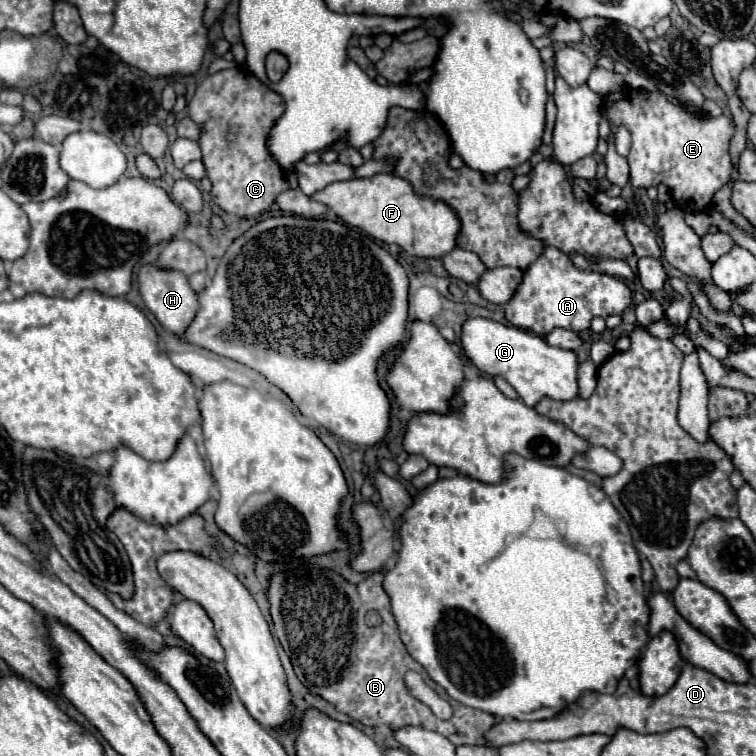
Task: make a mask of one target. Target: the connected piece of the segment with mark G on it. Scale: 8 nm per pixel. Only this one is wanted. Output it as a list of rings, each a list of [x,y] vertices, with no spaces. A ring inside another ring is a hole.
[[[470,318],[462,326],[462,346],[466,356],[482,372],[508,380],[526,406],[536,406],[542,398],[564,402],[578,396],[580,362],[576,352],[554,348],[544,340],[544,336],[486,318]]]

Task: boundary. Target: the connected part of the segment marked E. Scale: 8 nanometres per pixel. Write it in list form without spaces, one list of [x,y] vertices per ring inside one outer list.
[[[614,92],[606,98],[606,116],[616,126],[624,124],[632,134],[628,154],[630,184],[634,188],[650,188],[666,184],[676,204],[688,212],[704,212],[710,208],[712,196],[732,174],[728,144],[734,134],[734,122],[728,116],[710,118],[692,116],[672,106],[662,92]]]

